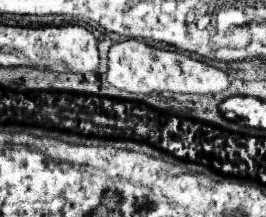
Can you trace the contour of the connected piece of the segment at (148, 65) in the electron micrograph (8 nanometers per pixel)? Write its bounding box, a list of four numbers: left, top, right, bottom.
[107,39,229,93]

